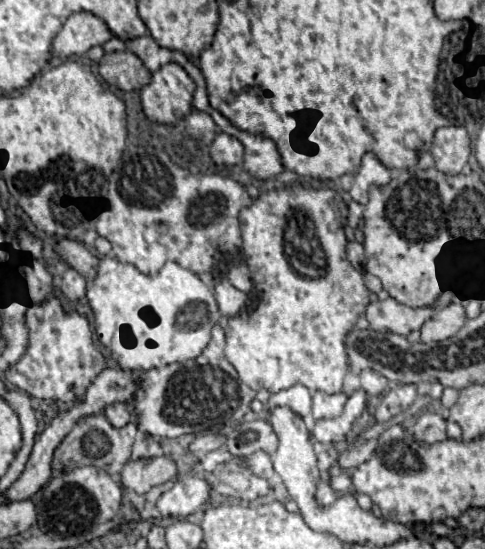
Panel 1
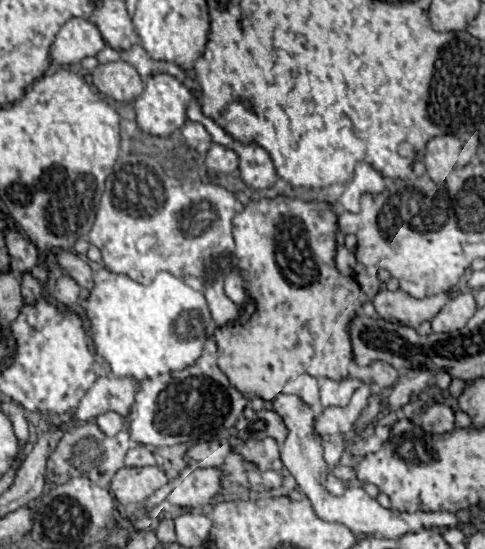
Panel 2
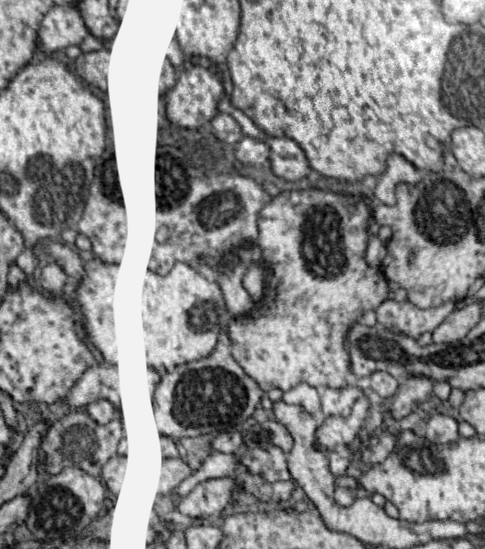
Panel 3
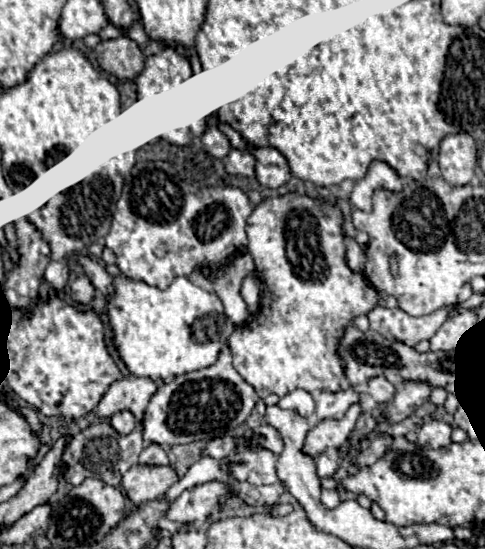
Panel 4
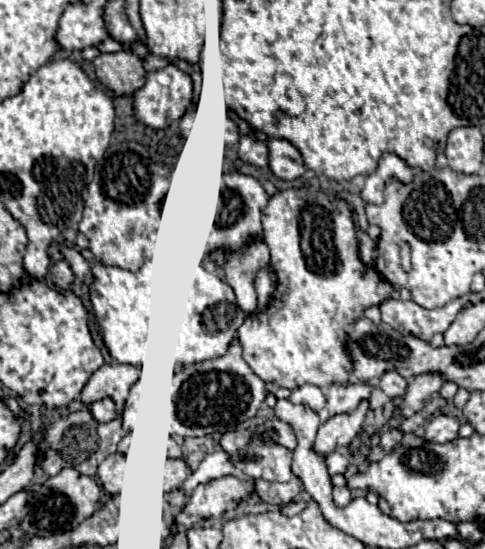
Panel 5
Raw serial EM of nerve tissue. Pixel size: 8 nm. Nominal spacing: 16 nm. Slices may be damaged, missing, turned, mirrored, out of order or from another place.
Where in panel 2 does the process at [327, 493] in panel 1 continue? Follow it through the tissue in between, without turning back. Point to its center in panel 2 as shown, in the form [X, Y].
[334, 486]

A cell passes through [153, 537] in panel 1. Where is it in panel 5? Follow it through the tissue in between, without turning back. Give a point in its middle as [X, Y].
[180, 548]

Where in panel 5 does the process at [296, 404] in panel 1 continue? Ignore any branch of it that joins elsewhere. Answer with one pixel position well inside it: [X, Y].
[311, 396]

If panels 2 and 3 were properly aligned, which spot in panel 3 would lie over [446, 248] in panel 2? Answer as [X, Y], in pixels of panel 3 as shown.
[462, 259]

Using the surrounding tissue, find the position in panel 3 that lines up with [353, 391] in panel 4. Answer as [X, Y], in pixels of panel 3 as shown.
[358, 386]

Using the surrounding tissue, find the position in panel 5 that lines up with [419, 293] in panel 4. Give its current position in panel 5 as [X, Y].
[431, 284]

